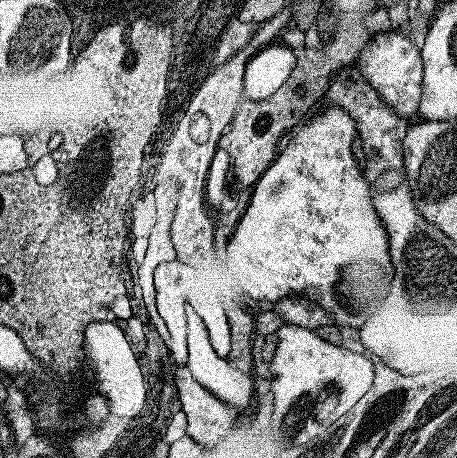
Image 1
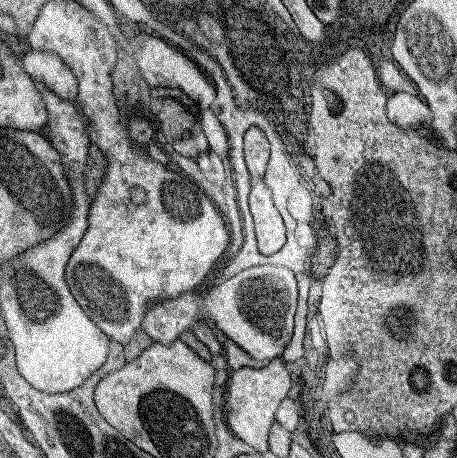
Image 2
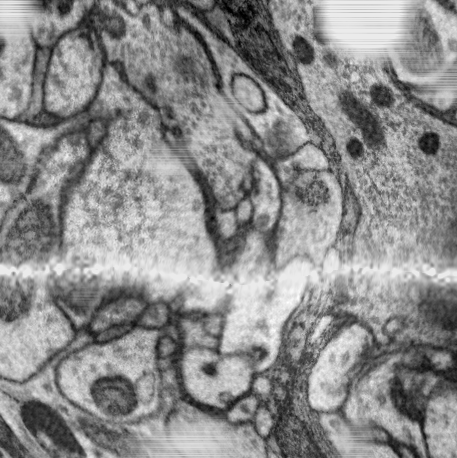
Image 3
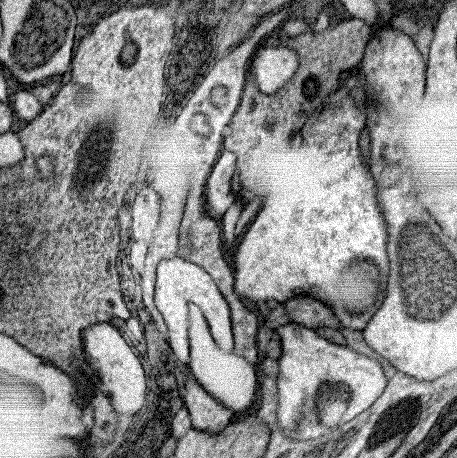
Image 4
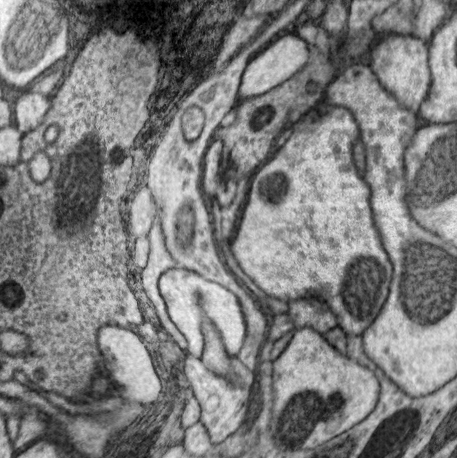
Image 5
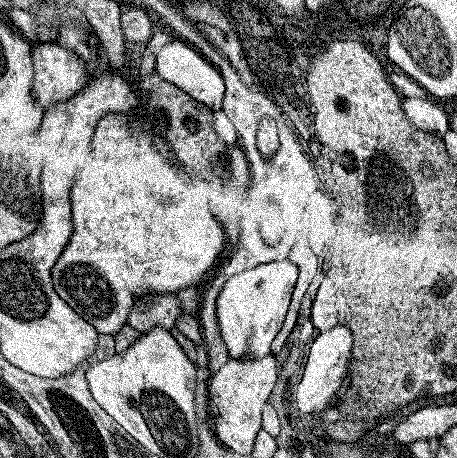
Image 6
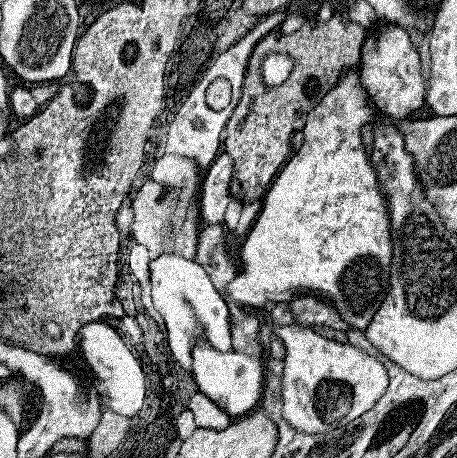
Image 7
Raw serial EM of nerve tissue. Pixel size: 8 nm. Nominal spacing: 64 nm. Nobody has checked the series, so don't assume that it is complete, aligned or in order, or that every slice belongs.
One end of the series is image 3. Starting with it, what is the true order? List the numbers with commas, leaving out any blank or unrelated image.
3, 7, 4, 1, 5, 6, 2

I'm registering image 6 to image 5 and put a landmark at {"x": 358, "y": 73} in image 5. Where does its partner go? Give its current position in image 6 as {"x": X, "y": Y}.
{"x": 105, "y": 78}

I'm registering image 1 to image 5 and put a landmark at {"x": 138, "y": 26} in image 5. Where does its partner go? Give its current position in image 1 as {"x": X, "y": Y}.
{"x": 144, "y": 29}

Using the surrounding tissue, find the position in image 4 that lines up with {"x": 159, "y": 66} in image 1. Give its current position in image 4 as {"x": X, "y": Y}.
{"x": 156, "y": 61}

